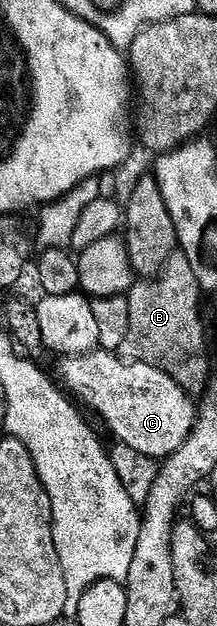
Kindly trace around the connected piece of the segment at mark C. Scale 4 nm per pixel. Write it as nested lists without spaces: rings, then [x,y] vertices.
[[[101,348],[93,350],[91,354],[66,356],[59,362],[62,363],[58,366],[57,381],[61,389],[71,399],[98,414],[99,420],[114,433],[115,443],[127,446],[144,457],[165,460],[171,458],[188,440],[194,427],[195,399],[183,392],[180,384],[176,384],[176,380],[172,380],[172,376],[168,376],[160,368],[143,362],[131,362],[117,353]]]

